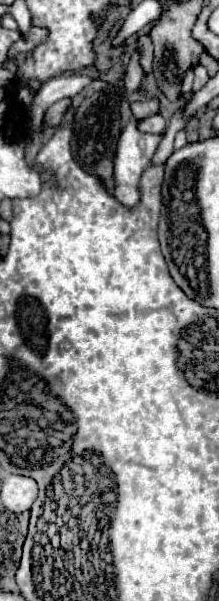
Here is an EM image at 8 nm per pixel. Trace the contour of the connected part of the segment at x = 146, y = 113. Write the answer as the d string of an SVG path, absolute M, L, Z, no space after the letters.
M147 98L145 102L133 102L131 104L131 112L135 114L137 120L149 118L149 116L153 116L153 114L159 112L159 100L157 98Z

